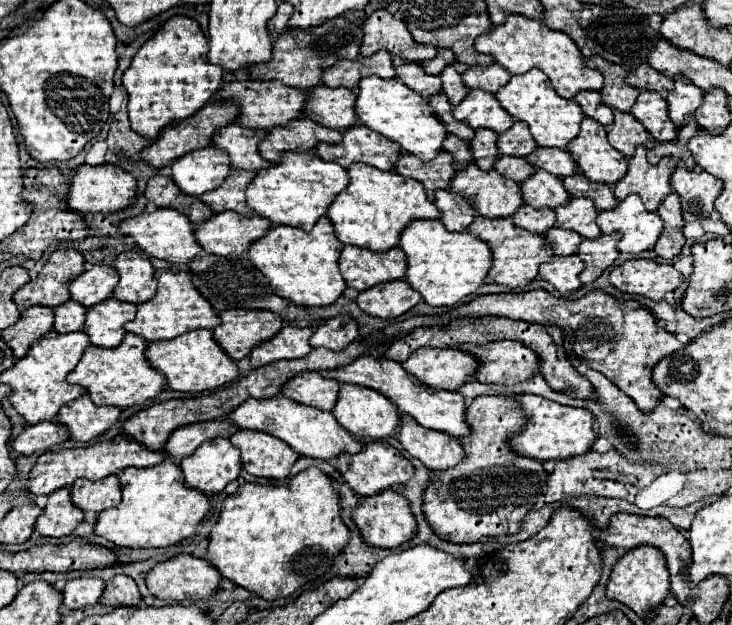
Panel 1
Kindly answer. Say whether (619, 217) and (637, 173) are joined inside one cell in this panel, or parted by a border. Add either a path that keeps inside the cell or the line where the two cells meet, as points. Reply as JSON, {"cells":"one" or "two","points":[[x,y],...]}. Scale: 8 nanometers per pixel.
{"cells":"two","points":[[618,202],[623,201],[630,194],[637,194],[640,195],[647,211],[657,212]]}

